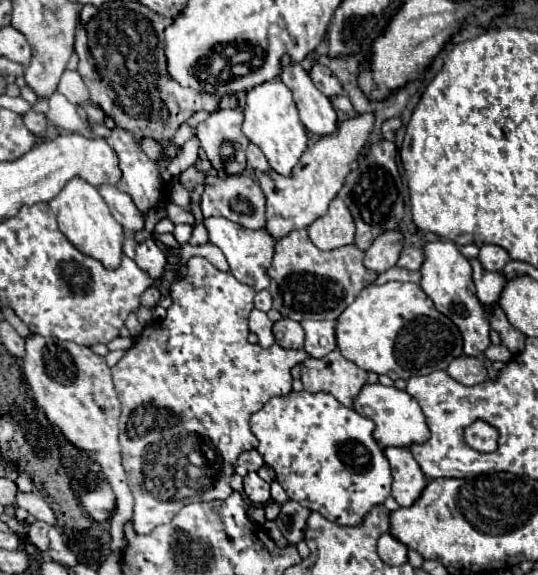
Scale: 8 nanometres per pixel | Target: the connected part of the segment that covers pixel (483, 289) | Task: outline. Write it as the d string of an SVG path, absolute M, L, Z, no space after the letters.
M471 258L471 266L473 266L473 282L477 286L477 298L481 300L483 306L495 304L505 286L503 274L485 270L477 258Z

